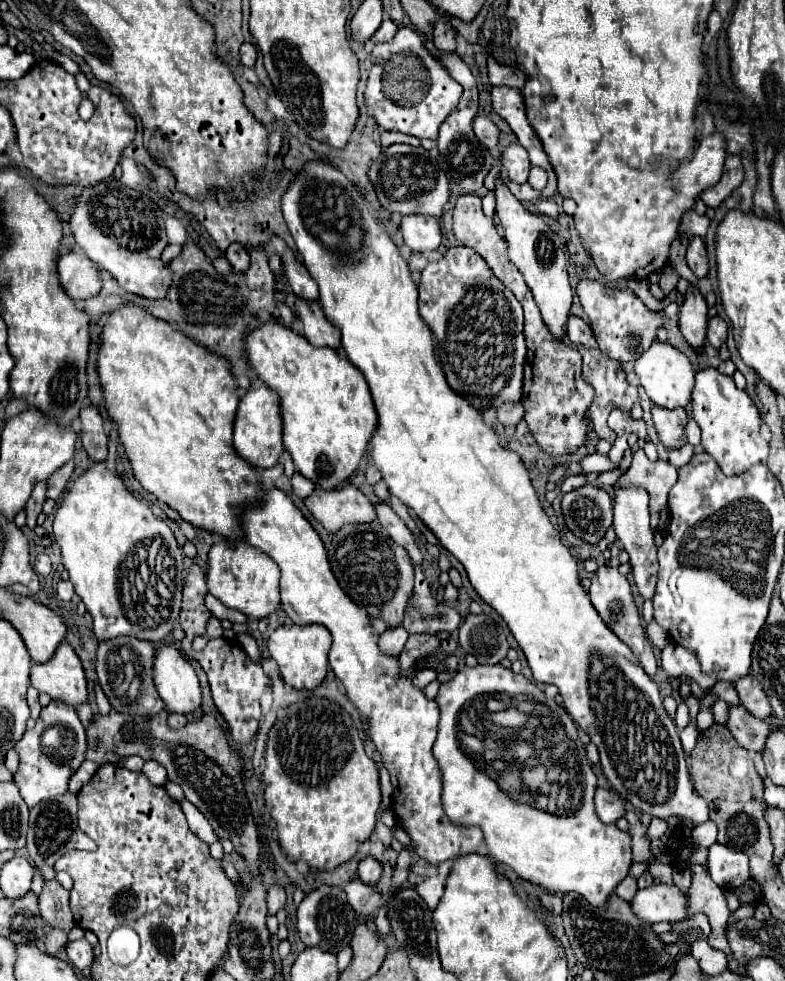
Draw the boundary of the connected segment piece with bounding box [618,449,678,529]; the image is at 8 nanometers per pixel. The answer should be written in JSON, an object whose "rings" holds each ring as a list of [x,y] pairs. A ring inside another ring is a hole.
{"rings":[[[644,451],[632,457],[630,469],[618,478],[620,485],[635,485],[646,489],[649,495],[650,525],[657,529],[662,509],[666,509],[668,491],[678,479],[678,471],[668,461],[648,461]]]}

